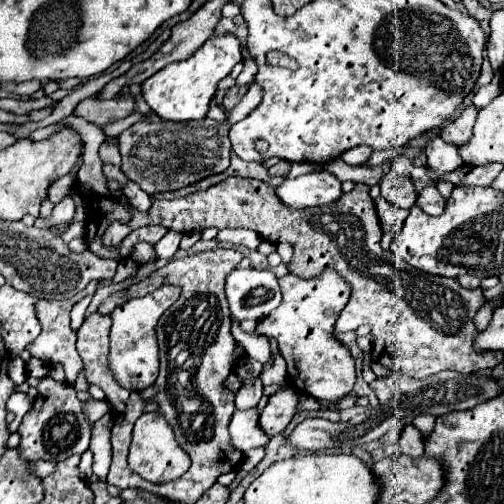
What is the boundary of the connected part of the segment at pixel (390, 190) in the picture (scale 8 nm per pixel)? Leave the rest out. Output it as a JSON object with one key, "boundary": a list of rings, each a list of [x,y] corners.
{"boundary":[[[393,167],[379,183],[381,195],[389,199],[393,205],[399,205],[403,209],[409,209],[417,201],[417,191],[415,185],[409,177],[409,169],[403,167]]]}

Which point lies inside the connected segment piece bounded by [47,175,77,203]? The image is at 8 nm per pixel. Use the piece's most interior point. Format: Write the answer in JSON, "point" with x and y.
{"point":[59,189]}

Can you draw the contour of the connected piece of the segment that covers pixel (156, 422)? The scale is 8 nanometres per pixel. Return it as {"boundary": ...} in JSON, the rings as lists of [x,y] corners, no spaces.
{"boundary":[[[141,415],[133,427],[133,441],[129,449],[129,467],[151,483],[165,483],[179,479],[189,467],[189,455],[175,441],[175,433],[163,415]]]}

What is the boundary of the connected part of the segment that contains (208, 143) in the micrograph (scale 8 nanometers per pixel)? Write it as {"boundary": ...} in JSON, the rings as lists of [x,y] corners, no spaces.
{"boundary":[[[253,83],[245,97],[239,101],[237,107],[229,111],[227,121],[217,123],[213,119],[201,121],[185,121],[185,123],[171,123],[171,121],[139,121],[131,125],[127,131],[119,135],[119,151],[121,151],[121,169],[123,173],[137,183],[145,193],[155,195],[163,191],[175,191],[187,185],[193,185],[209,175],[217,175],[227,171],[229,167],[229,127],[249,115],[263,97],[261,85]]]}

